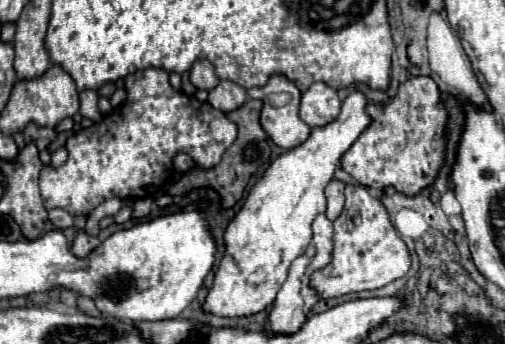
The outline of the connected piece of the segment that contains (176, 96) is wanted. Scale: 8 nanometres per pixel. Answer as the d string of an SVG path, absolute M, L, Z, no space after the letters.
M146 68L132 72L124 78L126 88L126 102L120 108L122 120L102 120L102 124L94 124L90 128L84 128L68 138L66 150L68 160L54 168L46 164L40 172L40 192L46 210L52 208L64 208L70 214L90 214L98 204L102 204L106 198L118 196L118 198L144 198L152 194L160 182L164 182L174 166L172 158L178 152L186 152L192 156L192 160L202 168L212 168L220 162L224 150L232 146L236 140L236 124L230 122L224 112L212 110L208 104L200 104L196 98L186 96L184 92L178 92L172 88L168 80L168 72L160 68Z

